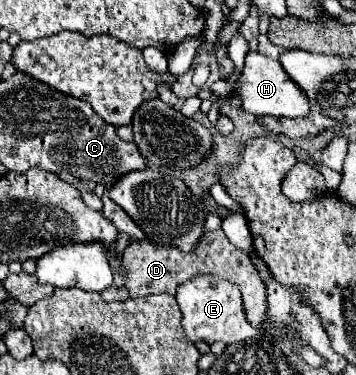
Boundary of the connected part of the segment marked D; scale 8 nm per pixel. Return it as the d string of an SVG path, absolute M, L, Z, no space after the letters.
M223 230L205 232L193 254L181 254L181 250L177 250L177 248L157 248L149 240L139 240L125 248L123 262L125 262L125 270L127 270L125 288L129 290L131 298L147 296L147 294L161 294L161 292L175 294L175 288L181 282L195 278L197 274L211 274L211 276L219 276L219 278L233 282L241 290L241 298L243 298L243 304L247 310L247 320L253 328L261 330L263 324L267 322L267 294L265 294L265 286L259 278L259 272L253 266L249 254L231 246L231 242Z

